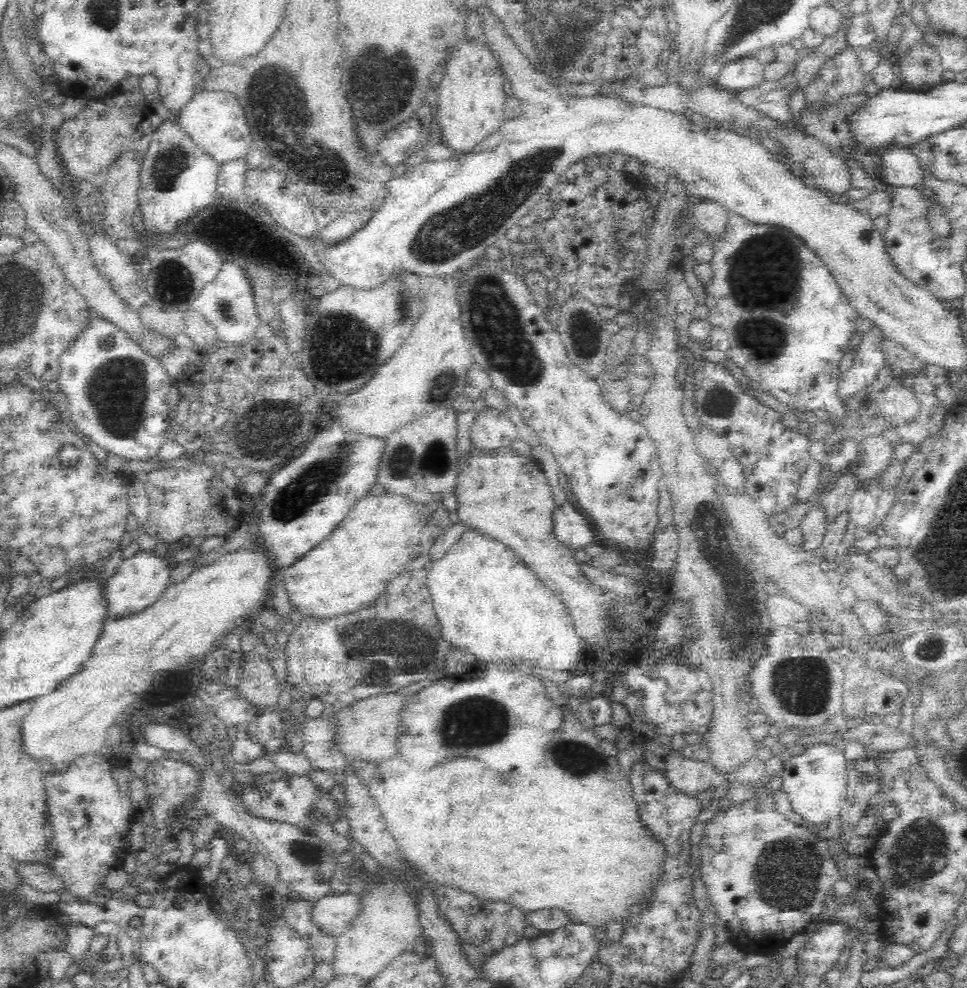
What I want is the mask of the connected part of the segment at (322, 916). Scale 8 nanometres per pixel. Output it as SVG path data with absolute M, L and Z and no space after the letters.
M340 887L313 904L312 921L334 938L344 933L363 910L362 894L346 892Z

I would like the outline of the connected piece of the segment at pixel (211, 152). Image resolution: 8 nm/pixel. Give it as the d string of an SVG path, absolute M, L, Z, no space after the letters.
M197 92L170 118L198 150L210 156L218 165L246 157L253 144L250 142L251 134L248 132L249 126L246 126L244 112L240 104L228 94Z

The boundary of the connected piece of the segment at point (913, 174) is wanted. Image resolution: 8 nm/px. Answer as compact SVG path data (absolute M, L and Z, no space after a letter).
M890 145L876 156L881 163L883 183L888 186L909 187L920 182L924 170L910 146Z

